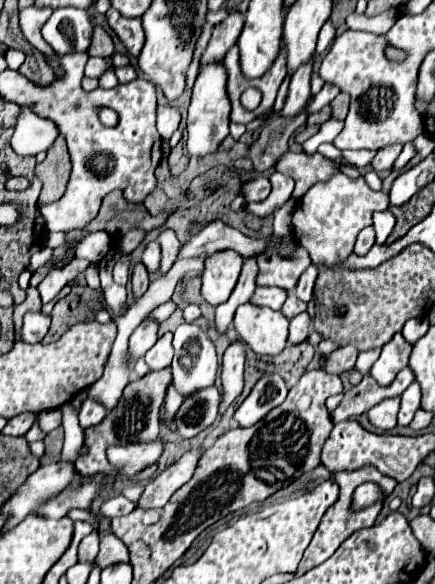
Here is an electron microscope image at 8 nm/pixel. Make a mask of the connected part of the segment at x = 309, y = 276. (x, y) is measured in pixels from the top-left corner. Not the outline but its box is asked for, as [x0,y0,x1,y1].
[295,265,317,303]

